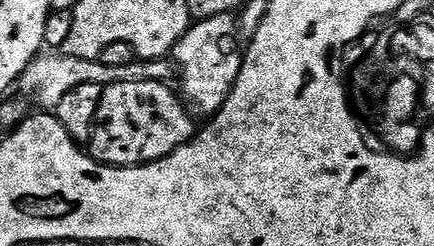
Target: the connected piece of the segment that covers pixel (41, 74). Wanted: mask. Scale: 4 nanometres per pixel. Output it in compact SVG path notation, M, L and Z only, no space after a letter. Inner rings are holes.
M47 53L36 57L35 61L29 65L26 71L19 76L17 86L18 92L23 92L24 98L31 98L40 108L54 110L54 107L69 93L73 88L80 86L81 83L97 83L104 87L113 83L143 83L145 81L170 82L171 78L177 75L176 66L167 59L158 61L145 61L136 59L125 67L105 67L98 61L79 60L67 54Z

